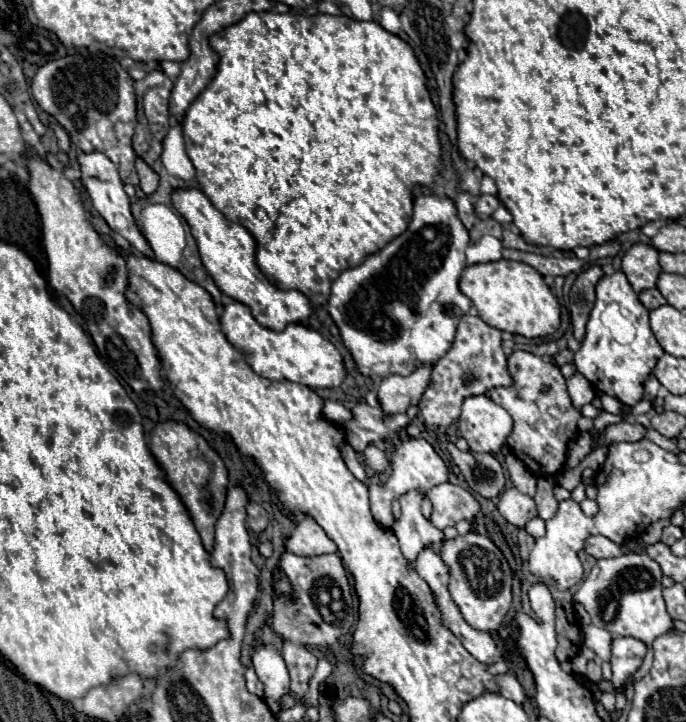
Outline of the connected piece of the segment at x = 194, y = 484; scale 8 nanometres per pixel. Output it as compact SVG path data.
M158 422L150 432L150 450L156 456L158 464L166 472L168 482L180 494L184 506L188 508L198 534L202 536L204 548L210 552L214 544L214 524L224 510L226 488L228 488L228 470L220 454L210 446L202 434L194 432L182 422Z

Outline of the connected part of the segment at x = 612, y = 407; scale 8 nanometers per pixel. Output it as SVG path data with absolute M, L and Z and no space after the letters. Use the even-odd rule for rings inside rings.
M600 394L600 402L602 402L602 406L604 406L604 410L606 412L610 412L610 414L620 414L620 402L614 398L614 396L608 396L608 394Z

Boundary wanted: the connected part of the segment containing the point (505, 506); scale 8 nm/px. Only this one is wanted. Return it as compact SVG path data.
M508 488L502 492L498 500L498 512L514 526L524 528L530 518L536 516L536 506L534 500L516 488Z

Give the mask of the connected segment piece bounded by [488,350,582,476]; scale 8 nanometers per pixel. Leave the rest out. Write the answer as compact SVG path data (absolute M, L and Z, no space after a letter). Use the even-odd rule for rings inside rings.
M514 350L508 356L508 372L514 384L488 392L488 396L492 396L492 400L496 400L514 420L514 428L506 442L512 454L520 458L534 476L554 476L564 468L568 442L578 434L576 422L582 414L572 406L566 380L560 374L560 368L550 360L526 350Z

